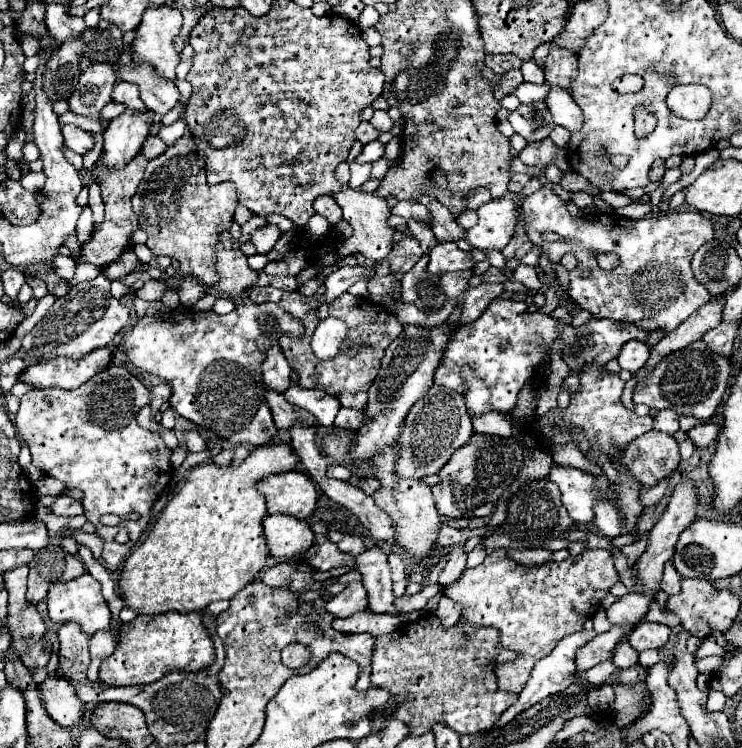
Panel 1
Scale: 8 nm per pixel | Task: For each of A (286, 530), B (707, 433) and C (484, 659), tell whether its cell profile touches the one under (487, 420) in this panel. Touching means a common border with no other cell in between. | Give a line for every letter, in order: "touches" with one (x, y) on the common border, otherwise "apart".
A: apart
B: apart
C: apart

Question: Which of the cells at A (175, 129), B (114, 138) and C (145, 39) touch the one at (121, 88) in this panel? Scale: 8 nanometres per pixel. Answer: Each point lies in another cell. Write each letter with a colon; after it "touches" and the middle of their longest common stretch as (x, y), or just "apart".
A: apart
B: touches (135, 112)
C: apart

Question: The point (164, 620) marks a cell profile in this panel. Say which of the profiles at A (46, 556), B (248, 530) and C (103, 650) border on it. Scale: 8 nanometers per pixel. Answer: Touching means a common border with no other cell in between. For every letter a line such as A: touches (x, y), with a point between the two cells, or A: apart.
A: apart
B: touches (170, 611)
C: touches (100, 665)

